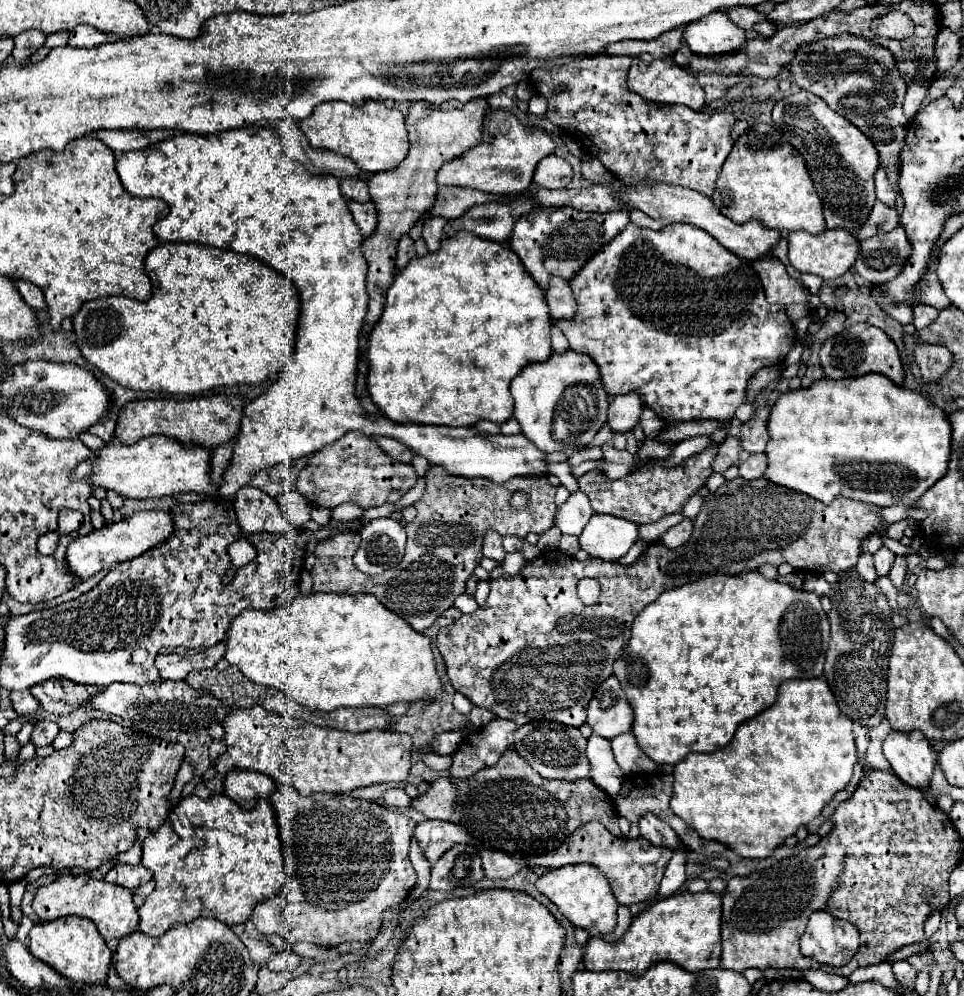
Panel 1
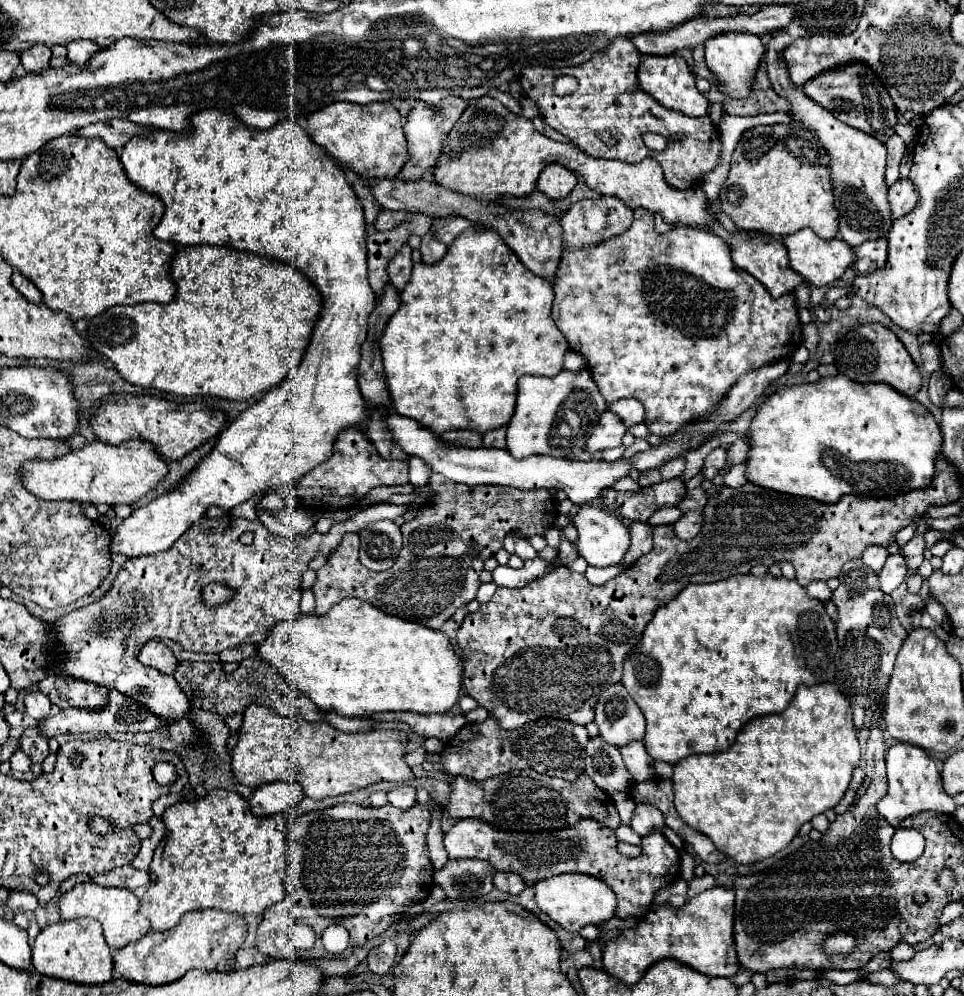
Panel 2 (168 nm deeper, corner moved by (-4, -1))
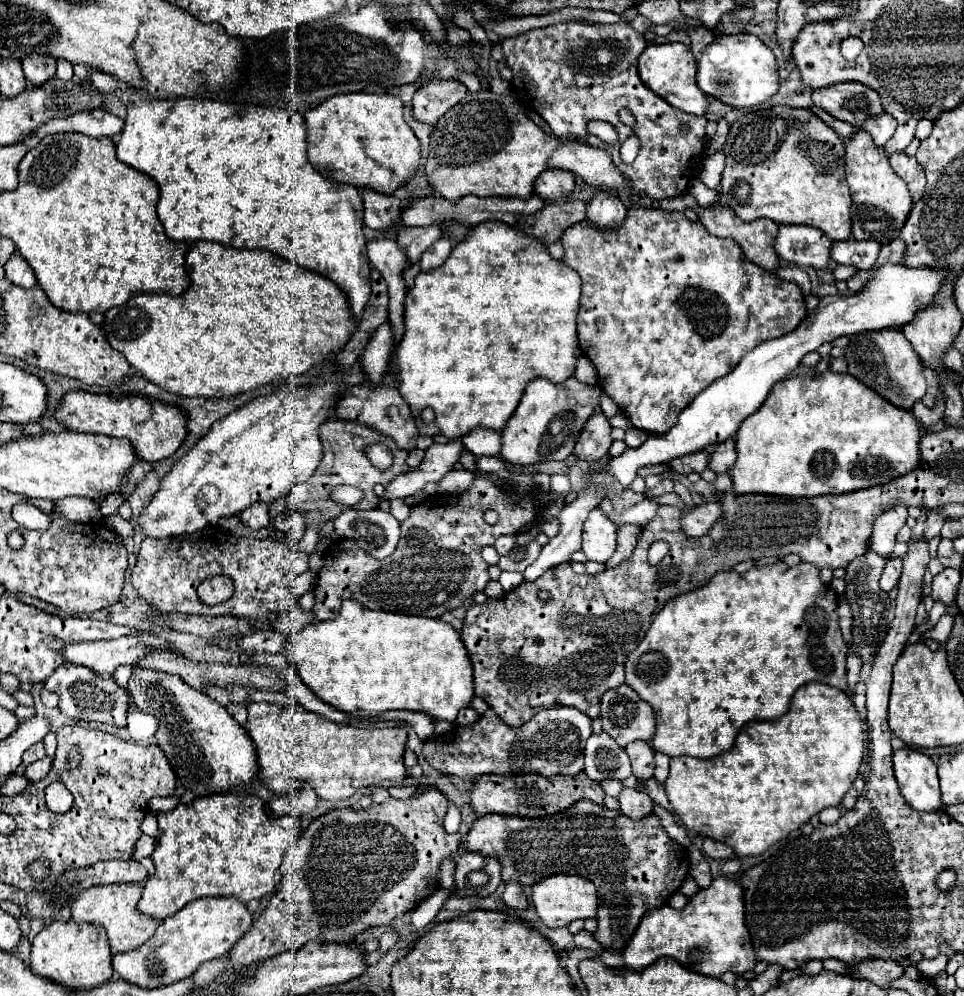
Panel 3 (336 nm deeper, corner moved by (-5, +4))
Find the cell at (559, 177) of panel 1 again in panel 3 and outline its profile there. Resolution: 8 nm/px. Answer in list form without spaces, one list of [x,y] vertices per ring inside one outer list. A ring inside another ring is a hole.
[[[546,169],[534,185],[534,191],[546,199],[564,199],[574,191],[574,175],[570,171]]]

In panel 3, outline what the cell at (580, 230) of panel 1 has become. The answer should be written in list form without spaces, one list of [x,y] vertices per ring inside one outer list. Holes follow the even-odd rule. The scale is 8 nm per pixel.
[[[602,191],[592,201],[588,201],[588,221],[598,225],[600,229],[614,229],[624,219],[626,219],[626,207],[610,191]]]

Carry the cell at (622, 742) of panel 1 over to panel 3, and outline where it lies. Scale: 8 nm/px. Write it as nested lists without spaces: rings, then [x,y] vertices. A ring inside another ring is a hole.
[[[634,741],[626,747],[626,753],[632,761],[632,769],[638,781],[654,777],[654,749],[650,747],[650,743]]]

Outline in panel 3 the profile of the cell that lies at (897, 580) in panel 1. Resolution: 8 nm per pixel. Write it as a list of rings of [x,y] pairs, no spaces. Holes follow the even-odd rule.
[[[930,511],[930,515],[928,515],[928,521],[926,521],[926,533],[924,533],[924,537],[930,541],[932,537],[936,537],[938,533],[940,533],[940,529],[942,529],[942,525],[944,525],[944,521],[946,521],[948,517],[942,513],[942,511]]]

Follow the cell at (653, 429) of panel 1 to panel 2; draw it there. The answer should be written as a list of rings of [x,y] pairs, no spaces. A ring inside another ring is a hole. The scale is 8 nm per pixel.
[[[619,400],[619,402],[613,402],[613,404],[609,404],[609,410],[619,414],[619,418],[625,422],[627,428],[633,428],[633,426],[643,422],[645,408],[637,400]]]

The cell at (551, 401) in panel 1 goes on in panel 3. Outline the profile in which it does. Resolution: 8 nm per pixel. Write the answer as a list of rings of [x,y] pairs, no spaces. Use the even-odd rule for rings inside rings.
[[[576,377],[554,385],[546,379],[534,379],[528,383],[524,397],[502,429],[500,457],[514,467],[528,467],[542,461],[564,461],[578,441],[580,429],[594,413],[600,401],[600,387],[584,385]]]

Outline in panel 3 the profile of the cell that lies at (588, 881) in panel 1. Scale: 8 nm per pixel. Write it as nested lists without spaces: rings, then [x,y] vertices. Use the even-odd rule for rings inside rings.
[[[552,875],[532,887],[532,905],[548,927],[566,927],[574,919],[588,919],[596,915],[598,893],[592,881],[578,875]]]

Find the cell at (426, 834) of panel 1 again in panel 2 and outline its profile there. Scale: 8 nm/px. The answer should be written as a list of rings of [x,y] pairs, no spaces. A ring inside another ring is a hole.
[[[477,818],[459,820],[443,834],[443,844],[449,858],[479,858],[487,860],[501,872],[515,872],[523,878],[525,884],[563,874],[563,872],[581,872],[603,878],[611,890],[617,894],[615,916],[627,920],[631,916],[645,914],[653,902],[653,894],[659,888],[675,882],[679,876],[679,852],[661,832],[651,832],[643,836],[641,856],[625,858],[617,852],[615,832],[591,818],[577,822],[571,828],[557,832],[539,832],[539,834],[519,834],[519,832],[501,832]]]

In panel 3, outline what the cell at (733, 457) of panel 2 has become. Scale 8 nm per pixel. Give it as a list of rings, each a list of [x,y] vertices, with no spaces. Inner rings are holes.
[[[728,439],[716,445],[716,449],[710,453],[708,469],[712,469],[714,473],[726,473],[734,465],[734,461],[736,461],[736,445],[734,439]]]

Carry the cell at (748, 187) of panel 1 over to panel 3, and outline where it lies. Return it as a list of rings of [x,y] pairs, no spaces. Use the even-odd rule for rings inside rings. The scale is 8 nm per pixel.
[[[776,105],[776,107],[764,107],[752,113],[742,115],[740,119],[736,119],[730,125],[730,133],[726,137],[724,143],[724,155],[726,155],[726,167],[722,171],[722,181],[720,181],[720,195],[724,199],[724,203],[744,221],[754,221],[760,217],[772,219],[778,225],[810,225],[816,229],[822,229],[832,241],[846,241],[852,237],[852,219],[850,219],[850,207],[852,207],[852,193],[848,189],[846,177],[844,177],[844,141],[842,137],[828,127],[818,115],[814,115],[808,109],[794,109],[794,107],[784,107],[784,105]]]

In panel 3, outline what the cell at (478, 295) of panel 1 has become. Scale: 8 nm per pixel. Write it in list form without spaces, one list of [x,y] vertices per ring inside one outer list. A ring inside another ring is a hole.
[[[484,221],[480,223],[470,237],[464,243],[458,243],[450,257],[444,261],[444,265],[440,265],[440,269],[432,269],[428,273],[418,273],[414,289],[410,289],[406,293],[406,309],[404,309],[404,321],[406,321],[406,333],[394,353],[396,357],[396,367],[398,373],[396,375],[387,374],[380,386],[393,385],[393,381],[398,383],[400,395],[404,397],[404,401],[410,405],[412,415],[418,417],[422,409],[430,407],[436,415],[434,423],[440,427],[442,435],[450,437],[450,439],[460,439],[462,435],[466,435],[470,429],[474,427],[488,427],[488,429],[496,429],[500,431],[508,419],[512,417],[512,413],[516,411],[520,397],[526,389],[526,385],[536,379],[536,377],[544,377],[552,383],[564,383],[568,377],[574,375],[576,371],[576,363],[578,359],[584,355],[580,345],[578,345],[578,335],[576,335],[576,315],[578,315],[578,301],[580,301],[580,275],[564,265],[562,261],[556,261],[550,257],[548,249],[544,245],[540,245],[540,241],[528,241],[528,237],[524,237],[524,233],[518,233],[518,229],[506,225],[506,223],[498,223],[498,221]]]

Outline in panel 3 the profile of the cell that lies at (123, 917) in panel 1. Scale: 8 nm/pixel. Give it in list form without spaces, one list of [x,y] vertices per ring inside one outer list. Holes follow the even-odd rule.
[[[104,885],[104,887],[90,887],[76,895],[72,903],[72,919],[76,923],[100,923],[104,925],[110,941],[112,953],[132,951],[140,947],[144,941],[148,941],[156,929],[158,921],[154,917],[148,917],[136,909],[136,903],[142,897],[142,885]]]

